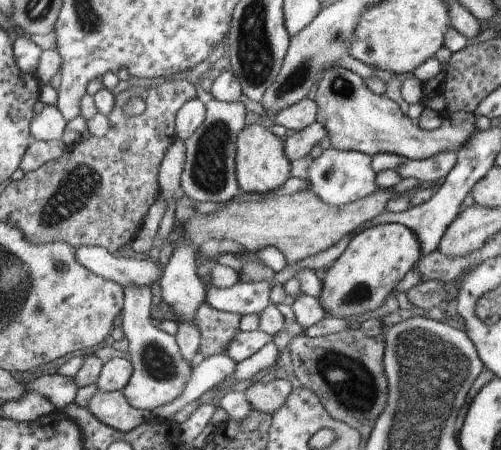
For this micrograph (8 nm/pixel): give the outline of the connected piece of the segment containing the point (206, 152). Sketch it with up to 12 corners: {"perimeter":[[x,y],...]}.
{"perimeter":[[213,99],[186,141],[182,191],[199,203],[240,195],[241,102]]}

